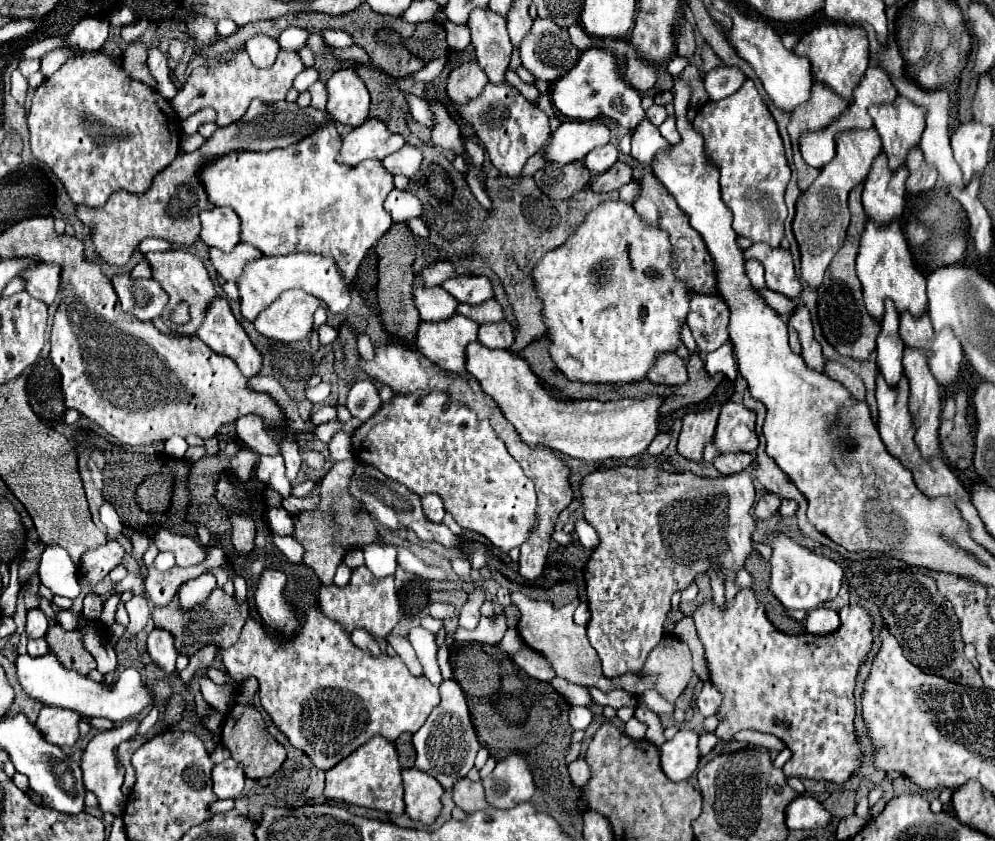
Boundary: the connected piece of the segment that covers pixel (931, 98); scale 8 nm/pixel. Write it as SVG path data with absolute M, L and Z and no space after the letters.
M894 80L898 92L906 98L910 98L914 104L920 104L922 108L926 108L926 130L922 134L920 140L920 150L924 152L924 160L926 164L932 164L938 172L938 186L948 190L950 186L960 188L962 186L962 172L952 156L952 148L950 148L950 130L948 130L948 106L950 106L950 98L944 90L940 92L926 92L920 86L912 84L912 82L904 82L904 80Z

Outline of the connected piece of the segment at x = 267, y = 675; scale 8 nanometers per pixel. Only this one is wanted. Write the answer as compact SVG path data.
M316 606L304 614L302 628L292 640L286 642L274 640L264 630L262 622L250 616L242 628L238 642L224 650L222 660L226 672L234 680L242 680L246 676L258 678L262 708L288 736L290 744L304 750L304 754L308 754L312 764L320 770L330 770L334 764L338 764L342 758L346 758L376 734L384 736L390 742L394 742L402 732L414 734L426 722L432 708L440 702L436 684L432 684L424 676L412 676L398 656L382 654L380 658L374 658L368 652L356 648L350 642L350 636L336 622L322 616Z

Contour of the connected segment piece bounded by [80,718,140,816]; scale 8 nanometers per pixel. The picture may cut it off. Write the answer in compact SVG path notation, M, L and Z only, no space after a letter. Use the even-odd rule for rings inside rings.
M132 718L128 722L124 722L122 726L118 728L112 728L112 730L104 730L100 734L96 734L90 744L86 746L84 750L84 756L82 756L82 774L84 774L84 786L96 794L98 798L98 808L102 812L110 812L114 816L122 816L122 810L124 810L124 804L126 804L126 796L122 794L122 782L124 782L124 770L122 766L118 764L118 758L116 758L116 748L120 746L120 742L124 740L130 740L140 728L140 720L138 718Z

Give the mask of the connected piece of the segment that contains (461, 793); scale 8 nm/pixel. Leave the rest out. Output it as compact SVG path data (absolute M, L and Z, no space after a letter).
M468 778L454 784L454 802L466 814L478 810L490 810L492 806L484 800L484 786L482 782L470 782Z

